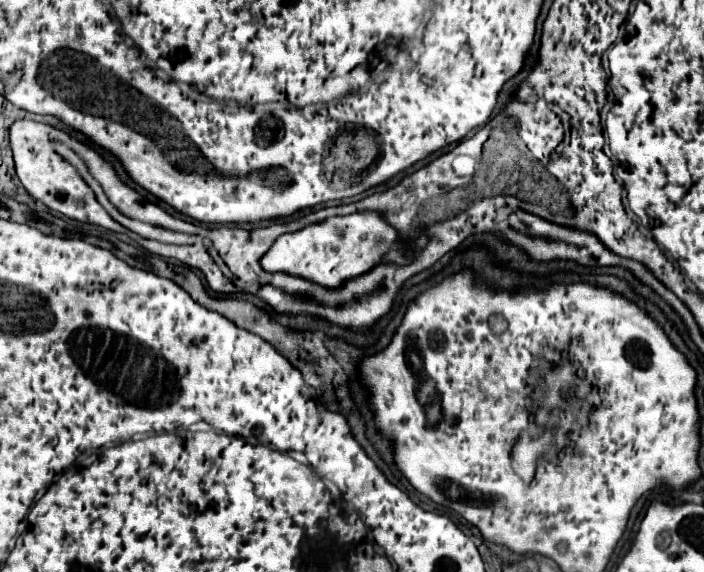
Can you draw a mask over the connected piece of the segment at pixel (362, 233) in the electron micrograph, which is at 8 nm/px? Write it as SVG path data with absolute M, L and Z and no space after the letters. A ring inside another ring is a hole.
M356 212L350 216L336 216L320 224L310 224L292 234L282 234L280 240L276 240L274 246L264 254L260 264L268 272L280 270L334 288L344 280L370 270L382 258L382 252L386 254L386 260L404 264L406 260L396 238L396 230L388 226L378 212Z

